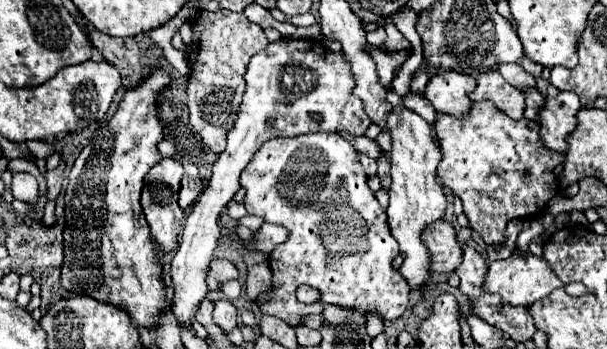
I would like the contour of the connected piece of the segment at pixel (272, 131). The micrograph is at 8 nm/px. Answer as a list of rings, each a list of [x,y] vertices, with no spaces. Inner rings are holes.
[[[279,39],[269,43],[263,53],[251,57],[245,73],[245,93],[239,107],[239,119],[231,133],[227,133],[227,149],[213,163],[213,175],[207,189],[185,221],[183,237],[171,263],[173,315],[177,321],[191,325],[199,303],[209,291],[205,273],[219,239],[219,215],[239,191],[239,177],[251,157],[265,141],[275,137],[295,137],[315,131],[347,131],[351,135],[363,135],[371,125],[371,119],[363,109],[363,101],[359,101],[359,97],[351,97],[353,87],[355,77],[351,77],[351,67],[343,53],[325,51],[319,43],[313,47],[313,41],[309,39]]]

